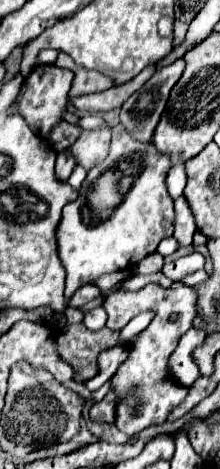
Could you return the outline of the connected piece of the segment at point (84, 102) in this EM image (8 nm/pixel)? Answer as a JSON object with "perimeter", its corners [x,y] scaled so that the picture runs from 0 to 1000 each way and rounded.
{"perimeter":[[[700,141],[655,145],[618,166],[600,166],[591,175],[555,179],[555,183],[518,183],[500,192],[473,196],[436,196],[436,200],[391,200],[391,205],[355,205],[355,209],[318,209],[318,222],[373,239],[418,239],[455,243],[455,239],[500,239],[518,230],[536,230],[545,222],[573,217],[573,209],[618,196],[682,162],[700,158]]]}

